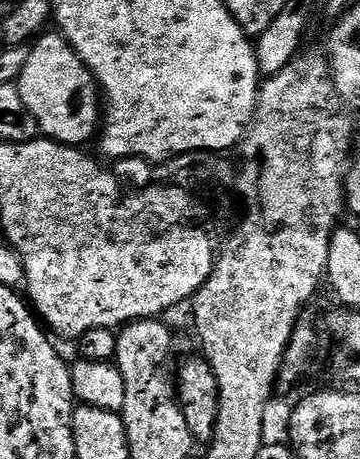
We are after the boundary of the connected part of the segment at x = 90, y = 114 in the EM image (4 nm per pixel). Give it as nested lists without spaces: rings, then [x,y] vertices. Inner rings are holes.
[[[49,31],[32,42],[27,59],[27,67],[23,67],[21,76],[16,82],[19,95],[23,95],[23,103],[27,103],[27,111],[35,115],[38,130],[48,140],[57,141],[60,145],[74,147],[88,146],[88,141],[98,136],[103,124],[103,93],[93,72],[83,63],[83,59],[69,45],[69,40],[61,36],[60,32]]]

